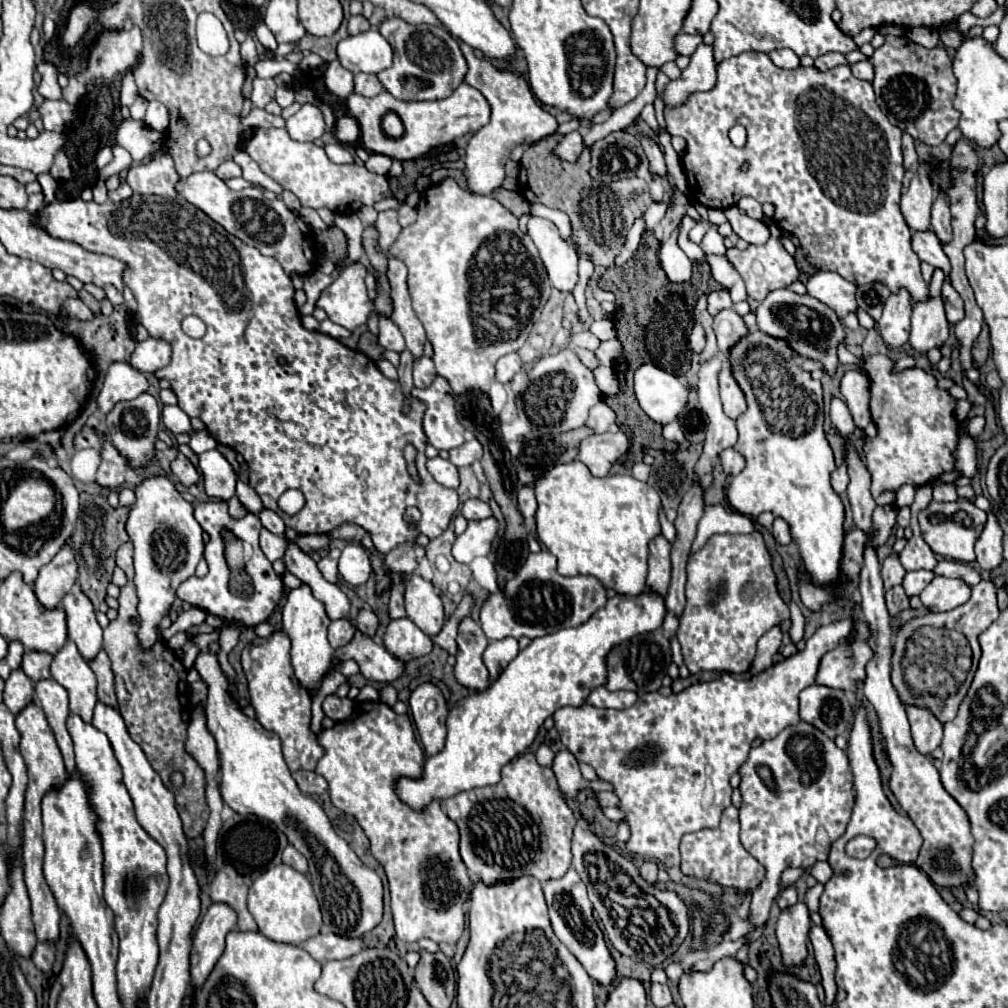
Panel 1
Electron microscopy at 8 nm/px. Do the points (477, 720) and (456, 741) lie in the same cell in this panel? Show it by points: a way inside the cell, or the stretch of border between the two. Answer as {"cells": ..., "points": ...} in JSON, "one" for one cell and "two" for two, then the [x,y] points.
{"cells":"one","points":[[469,737],[455,736]]}

